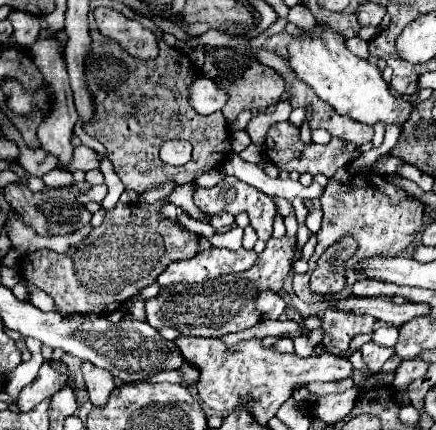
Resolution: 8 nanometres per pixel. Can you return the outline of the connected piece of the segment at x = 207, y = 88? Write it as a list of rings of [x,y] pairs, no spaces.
[[[199,78],[191,86],[189,102],[191,106],[195,106],[199,114],[211,114],[211,112],[223,110],[223,106],[227,104],[227,94],[221,88],[217,88],[213,80]]]

